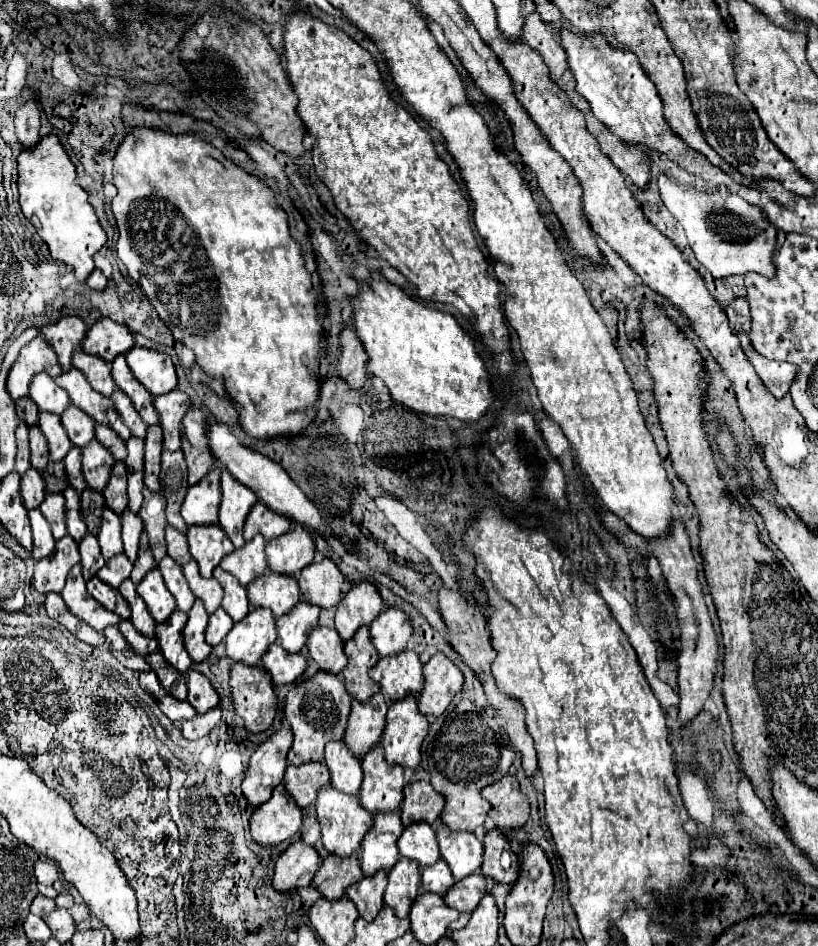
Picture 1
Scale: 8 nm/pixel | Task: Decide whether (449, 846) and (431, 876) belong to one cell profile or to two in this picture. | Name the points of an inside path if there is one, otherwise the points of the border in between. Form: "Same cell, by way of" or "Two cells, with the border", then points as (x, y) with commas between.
Two cells, with the border (441, 860), (446, 861), (446, 863), (450, 866), (455, 881)

